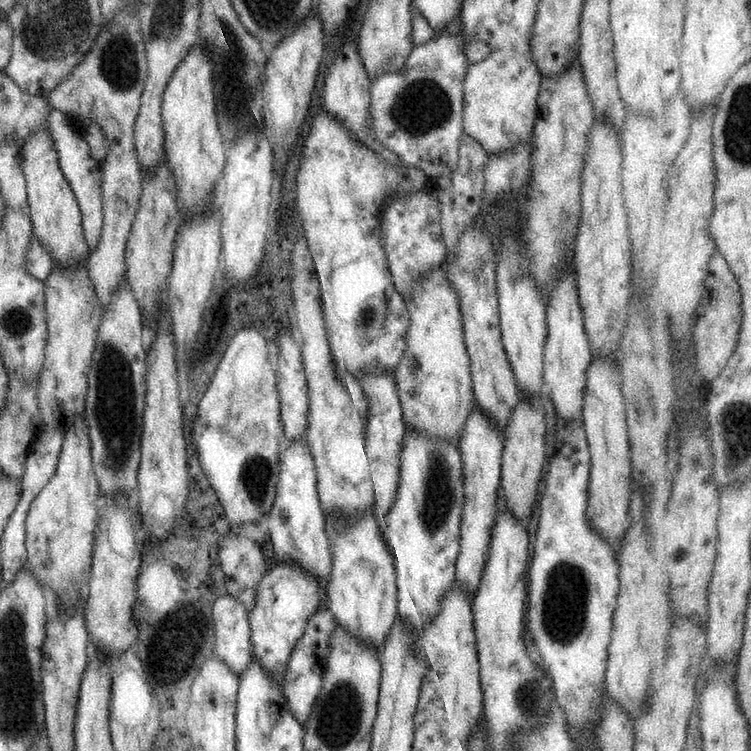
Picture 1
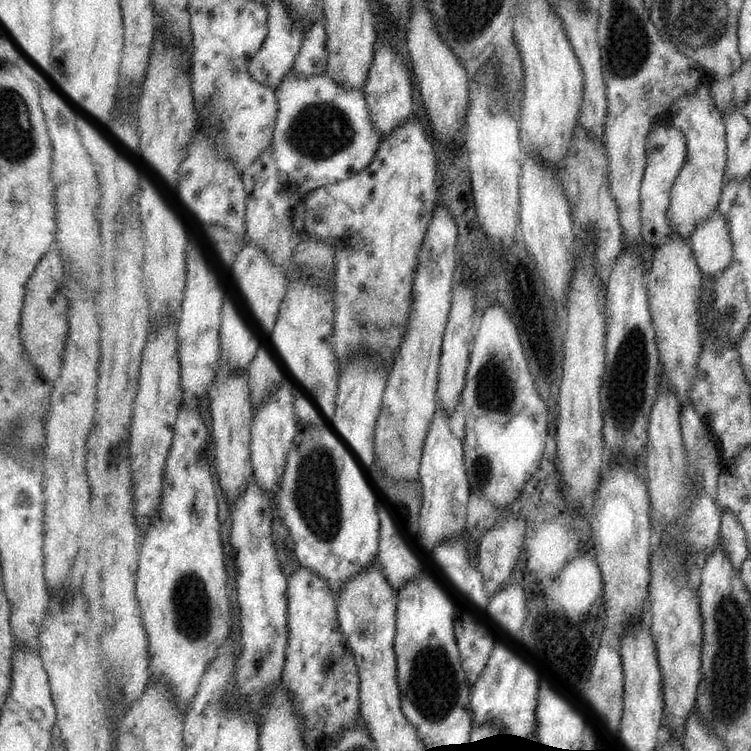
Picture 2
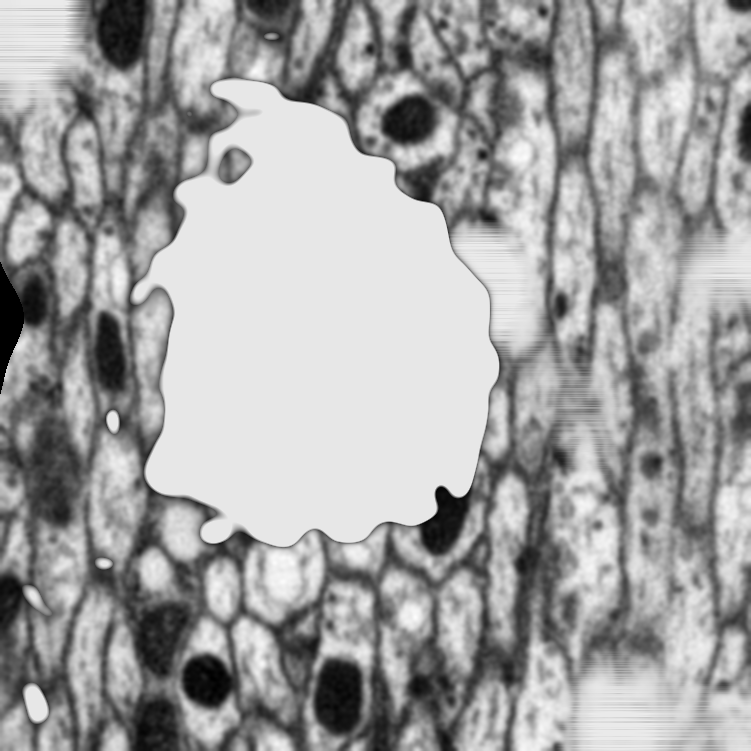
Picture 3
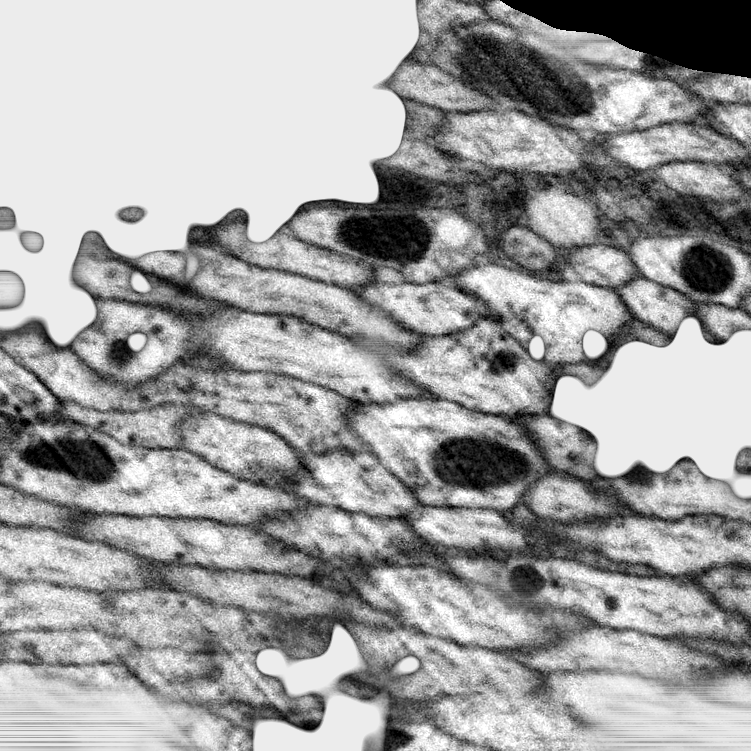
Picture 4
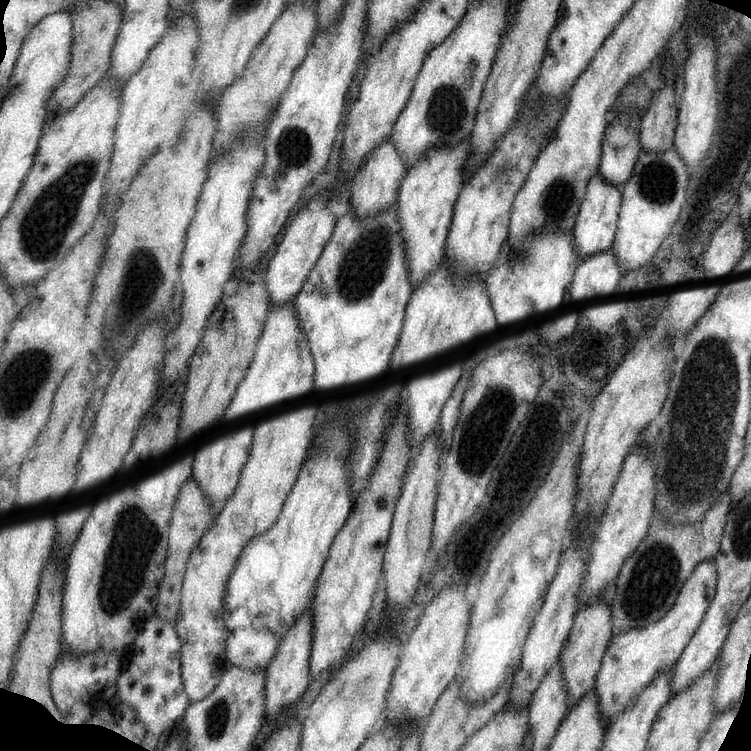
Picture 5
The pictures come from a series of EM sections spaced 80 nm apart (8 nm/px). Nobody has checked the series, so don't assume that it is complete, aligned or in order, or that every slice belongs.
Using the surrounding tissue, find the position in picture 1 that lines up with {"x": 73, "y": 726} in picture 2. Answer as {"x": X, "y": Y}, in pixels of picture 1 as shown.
{"x": 676, "y": 714}

